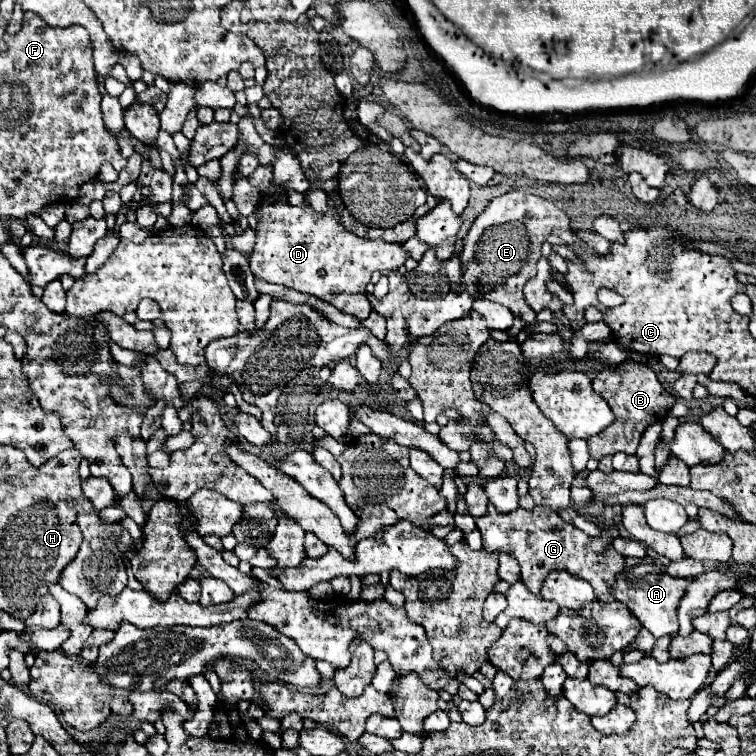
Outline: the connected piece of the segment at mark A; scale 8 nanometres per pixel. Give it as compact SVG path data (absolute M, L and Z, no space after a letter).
M625 558L625 566L635 566L635 568L623 568L623 572L619 572L615 576L617 580L617 588L613 592L615 600L623 602L633 616L655 636L661 638L665 634L675 634L679 624L677 624L677 604L681 600L681 596L685 594L685 588L689 584L691 578L671 578L665 568L659 568L653 562L645 562L645 560L637 560L637 558Z

